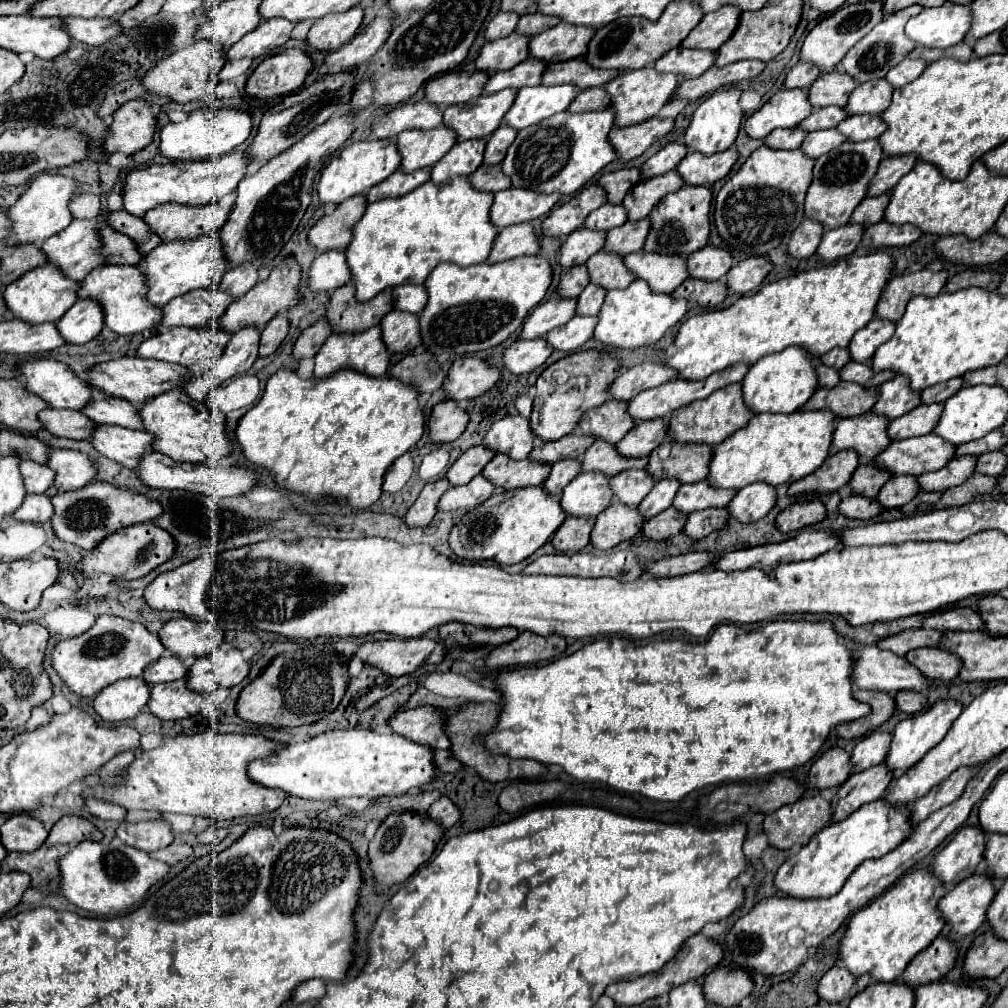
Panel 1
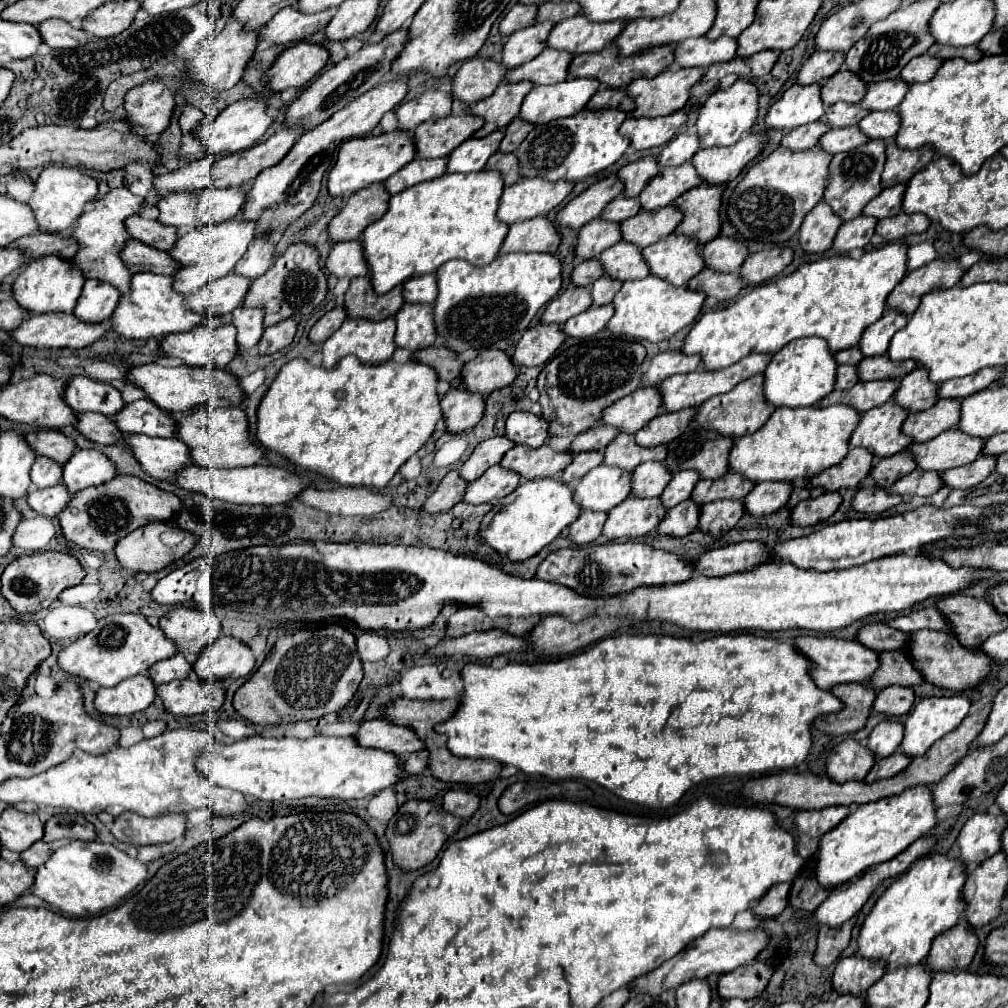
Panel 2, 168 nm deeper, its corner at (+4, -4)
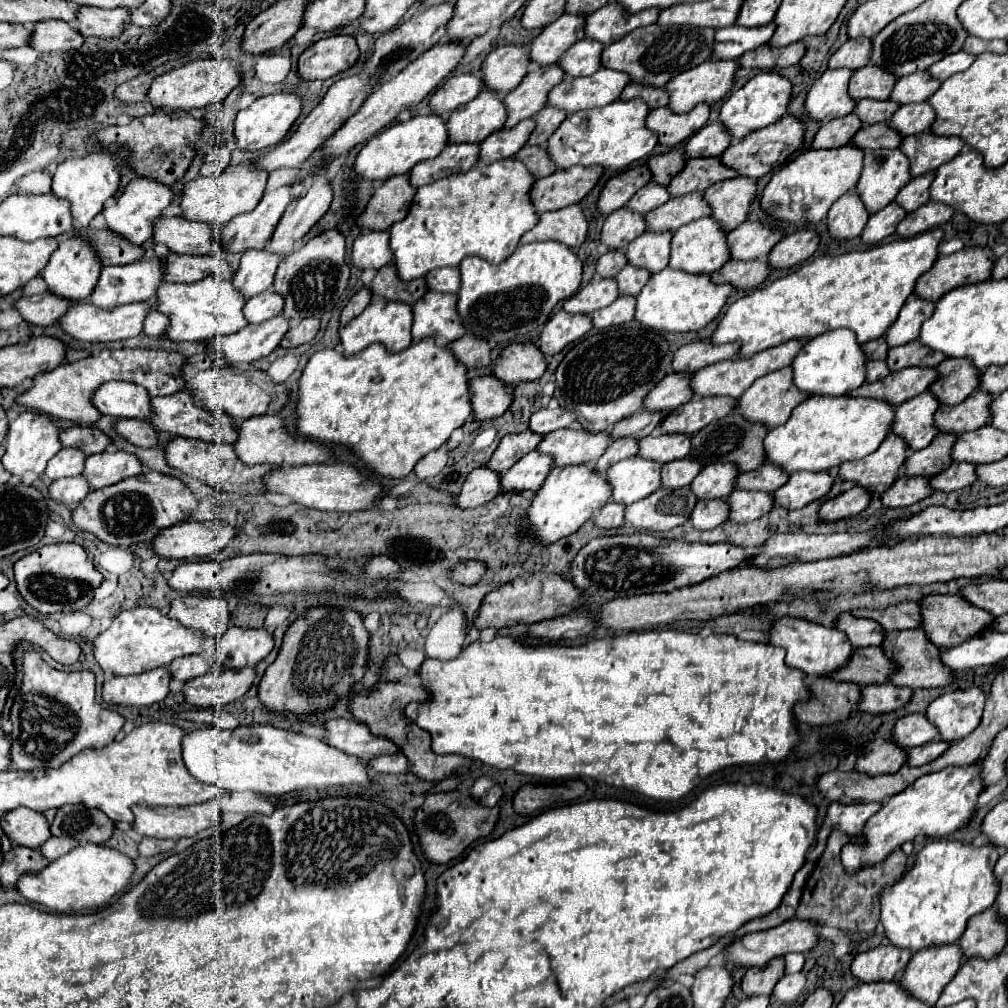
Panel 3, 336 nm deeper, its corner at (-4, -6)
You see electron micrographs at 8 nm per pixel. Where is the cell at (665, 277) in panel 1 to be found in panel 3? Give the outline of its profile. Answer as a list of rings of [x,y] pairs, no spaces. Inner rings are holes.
[[[703,217],[699,221],[687,223],[673,233],[671,239],[671,269],[679,269],[691,275],[709,275],[729,261],[729,249],[725,245],[725,231],[713,217]]]

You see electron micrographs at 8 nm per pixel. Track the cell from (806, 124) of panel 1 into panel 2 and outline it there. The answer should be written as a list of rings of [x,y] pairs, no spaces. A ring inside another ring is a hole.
[[[839,101],[827,109],[827,113],[821,117],[821,121],[831,123],[831,127],[849,127],[849,125],[857,125],[869,113],[871,111],[867,111],[859,105],[849,105],[849,103]]]

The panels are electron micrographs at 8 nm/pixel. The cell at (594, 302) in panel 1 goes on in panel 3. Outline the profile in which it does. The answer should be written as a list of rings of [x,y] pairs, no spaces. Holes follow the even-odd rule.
[[[625,265],[619,275],[615,277],[617,287],[619,287],[619,295],[637,295],[643,285],[647,283],[649,273],[643,269],[635,269],[633,265]]]

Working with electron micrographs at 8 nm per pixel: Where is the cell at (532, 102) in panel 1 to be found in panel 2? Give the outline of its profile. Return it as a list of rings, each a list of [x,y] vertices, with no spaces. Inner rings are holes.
[[[567,79],[555,85],[537,85],[525,97],[519,115],[531,123],[549,123],[575,115],[585,109],[597,89],[599,83],[595,79]]]

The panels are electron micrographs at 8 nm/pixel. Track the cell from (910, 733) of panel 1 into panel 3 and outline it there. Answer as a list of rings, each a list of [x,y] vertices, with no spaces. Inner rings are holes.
[[[979,687],[957,689],[937,697],[925,717],[939,729],[941,741],[957,741],[967,737],[981,721],[985,693]]]

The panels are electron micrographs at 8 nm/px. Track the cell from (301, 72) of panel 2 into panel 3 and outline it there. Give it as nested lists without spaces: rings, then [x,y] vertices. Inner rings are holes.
[[[333,35],[327,39],[319,39],[311,47],[307,47],[297,63],[299,77],[305,81],[325,81],[347,67],[351,67],[359,57],[359,47],[353,37]]]

